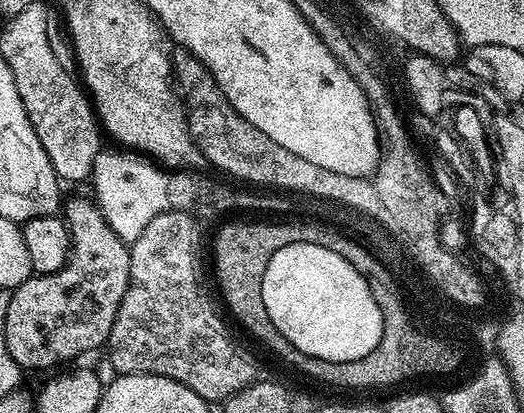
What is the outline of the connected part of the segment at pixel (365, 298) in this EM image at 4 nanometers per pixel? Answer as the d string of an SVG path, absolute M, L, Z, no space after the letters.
M292 244L292 245L285 245L282 249L280 249L279 252L276 252L272 254L272 259L268 263L268 267L264 272L264 279L263 279L263 295L264 295L264 306L266 309L268 309L268 317L272 321L272 325L276 325L276 329L280 329L280 333L282 336L284 336L288 342L290 342L292 345L296 345L296 349L300 353L304 353L305 355L311 355L312 357L318 357L318 358L324 358L326 361L355 361L356 358L364 358L364 356L368 353L372 352L372 349L376 348L377 343L380 341L382 329L384 326L384 322L382 319L382 311L383 311L383 304L380 302L378 304L378 299L376 296L374 296L374 291L371 286L371 284L364 278L364 276L359 273L358 270L356 270L355 267L351 265L348 261L344 261L344 257L340 257L340 253L336 253L332 249L326 249L326 248L321 248L320 245L314 245L314 244Z

